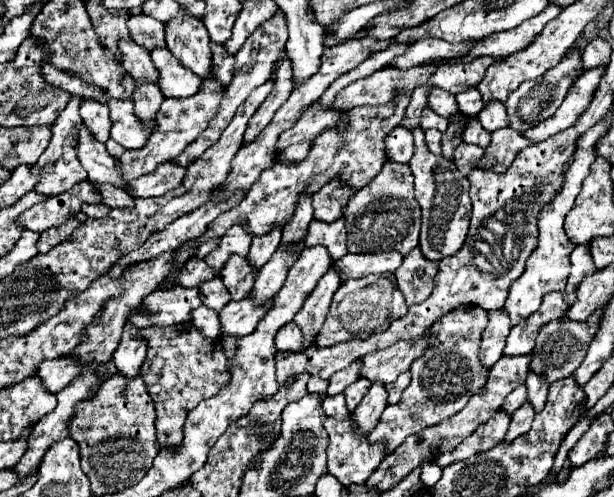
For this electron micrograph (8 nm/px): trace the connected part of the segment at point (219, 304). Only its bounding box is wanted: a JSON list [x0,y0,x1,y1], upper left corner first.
[199,276,231,312]

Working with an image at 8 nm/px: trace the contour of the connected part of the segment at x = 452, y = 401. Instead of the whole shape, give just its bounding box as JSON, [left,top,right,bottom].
[369,308,487,452]

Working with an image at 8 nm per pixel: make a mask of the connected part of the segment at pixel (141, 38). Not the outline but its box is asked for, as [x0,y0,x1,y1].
[127,14,165,52]

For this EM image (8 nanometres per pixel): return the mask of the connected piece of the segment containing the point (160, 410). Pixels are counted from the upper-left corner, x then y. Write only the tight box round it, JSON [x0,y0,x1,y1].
[139,326,229,446]

